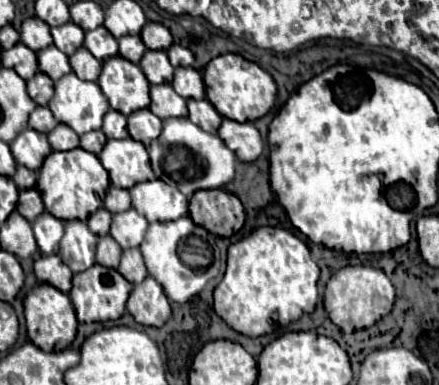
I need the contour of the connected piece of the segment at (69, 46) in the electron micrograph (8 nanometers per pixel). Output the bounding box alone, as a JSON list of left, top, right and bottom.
[52,22,84,56]

